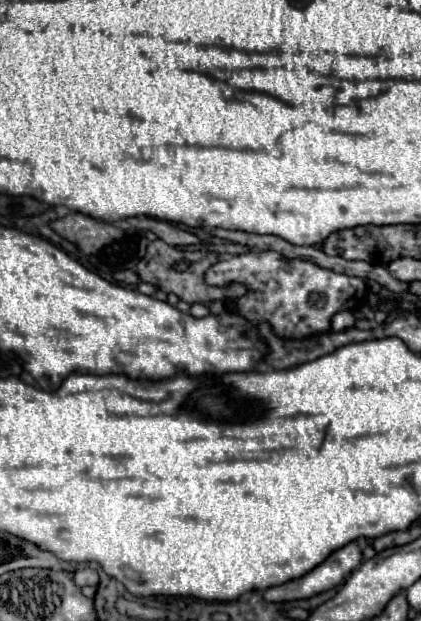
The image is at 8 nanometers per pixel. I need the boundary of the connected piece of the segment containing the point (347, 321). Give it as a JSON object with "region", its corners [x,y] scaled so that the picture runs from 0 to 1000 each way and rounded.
{"region":[[[800,502],[786,515],[786,525],[791,525],[791,535],[810,535],[810,531],[824,531],[824,528],[838,528],[843,525],[843,509],[834,502]]]}

